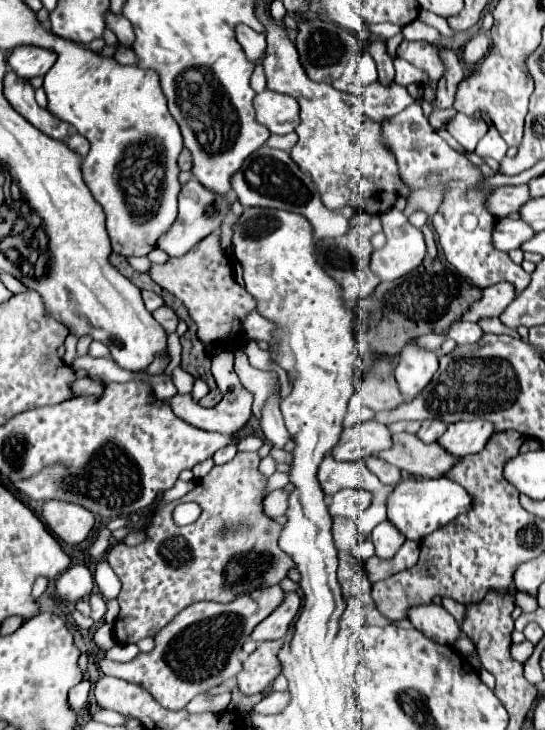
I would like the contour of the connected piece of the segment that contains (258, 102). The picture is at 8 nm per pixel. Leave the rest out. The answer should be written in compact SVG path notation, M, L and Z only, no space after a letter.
M262 91L254 97L256 119L270 129L270 133L286 135L292 133L300 125L300 105L294 97Z

